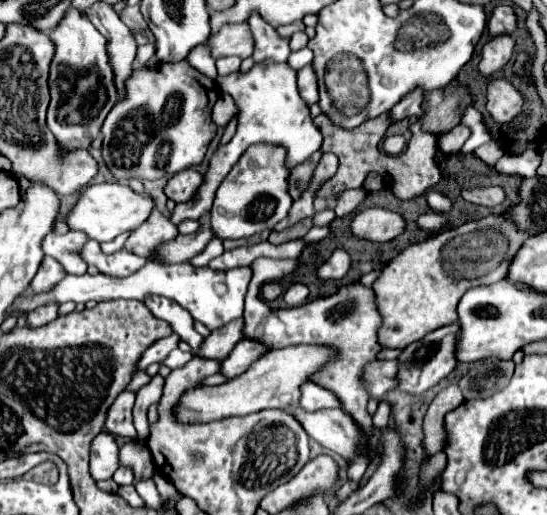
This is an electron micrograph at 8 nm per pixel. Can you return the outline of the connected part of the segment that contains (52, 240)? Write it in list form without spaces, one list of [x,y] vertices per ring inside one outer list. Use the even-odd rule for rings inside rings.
[[[71,230],[63,236],[51,232],[43,240],[43,252],[59,260],[67,270],[67,274],[85,274],[87,262],[79,256],[79,248],[83,248],[83,244],[87,244],[87,236],[83,236],[83,232]]]

